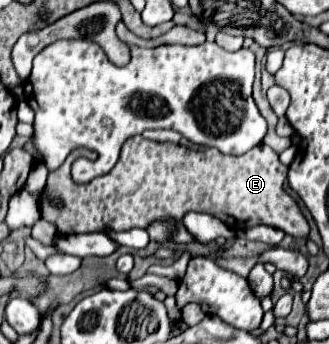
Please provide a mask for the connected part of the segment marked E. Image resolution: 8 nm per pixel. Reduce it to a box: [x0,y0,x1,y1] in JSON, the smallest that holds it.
[42,135,308,243]

